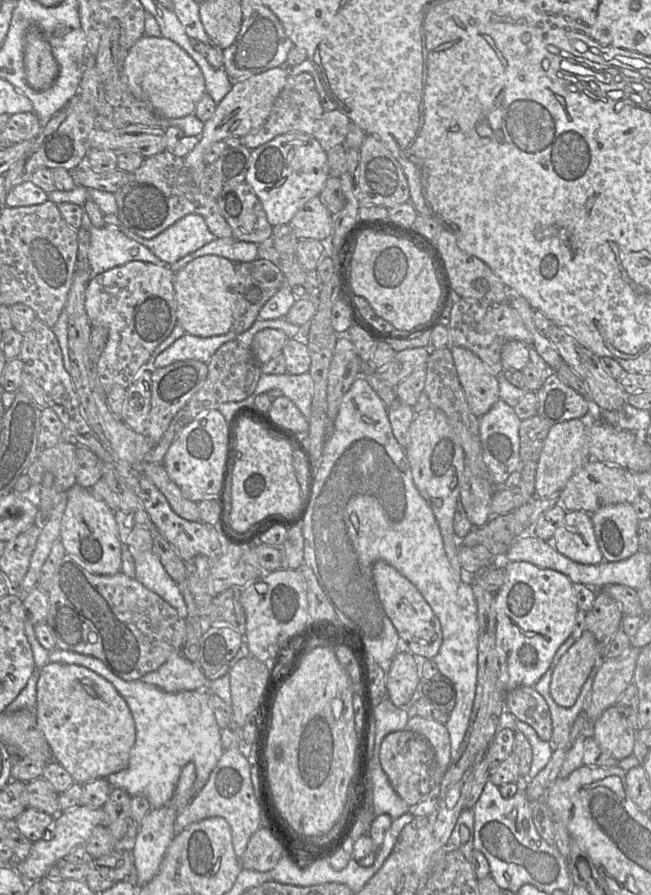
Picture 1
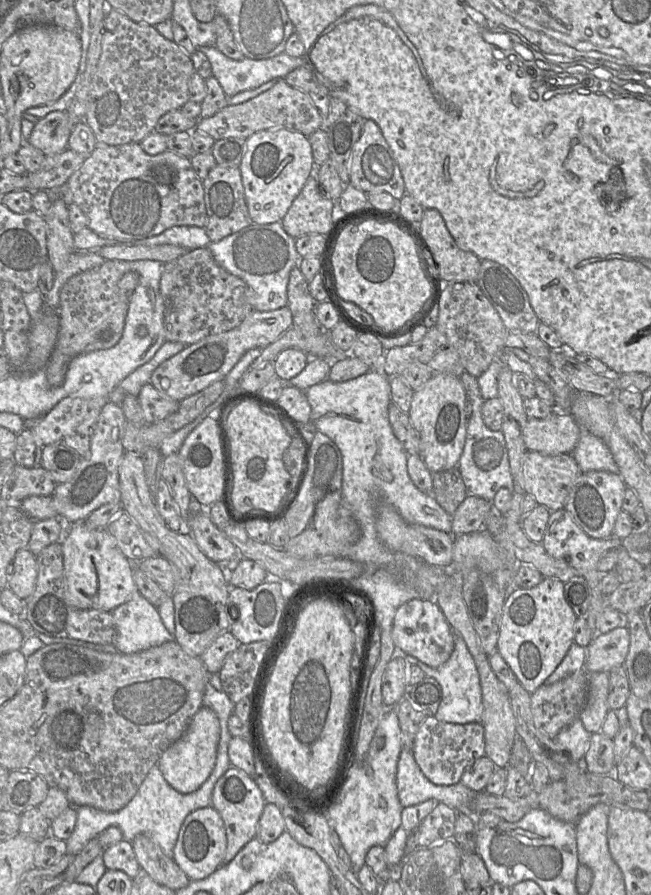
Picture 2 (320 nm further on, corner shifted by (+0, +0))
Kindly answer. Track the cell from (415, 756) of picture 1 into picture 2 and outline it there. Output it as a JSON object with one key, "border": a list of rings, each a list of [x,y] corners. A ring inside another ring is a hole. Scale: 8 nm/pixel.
{"border":[[[427,716],[416,733],[412,751],[428,780],[436,785],[453,785],[459,783],[463,773],[485,755],[484,727],[481,722],[448,723]]]}

